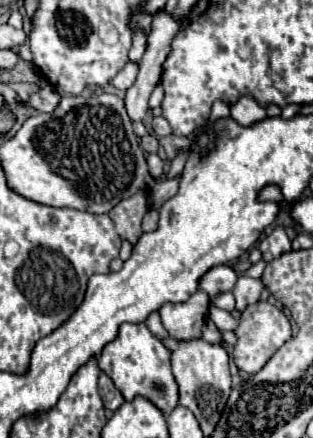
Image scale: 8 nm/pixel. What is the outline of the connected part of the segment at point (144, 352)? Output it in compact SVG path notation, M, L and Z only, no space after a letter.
M121 324L113 342L109 342L99 354L99 368L113 380L117 390L125 400L133 400L135 396L149 398L157 408L169 414L179 404L177 382L171 372L169 362L171 352L163 346L159 338L155 338L149 328L141 324Z

